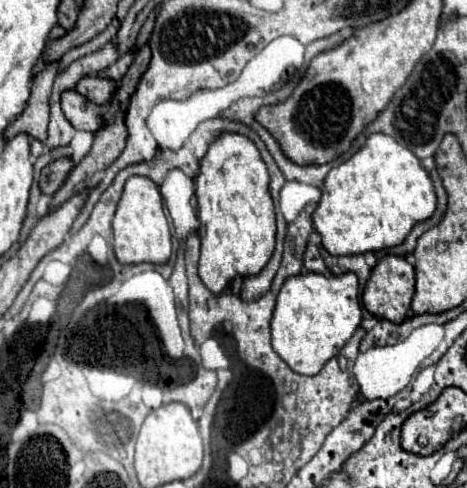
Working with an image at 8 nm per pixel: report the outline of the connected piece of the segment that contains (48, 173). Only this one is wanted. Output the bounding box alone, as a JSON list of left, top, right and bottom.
[40,157,74,195]

